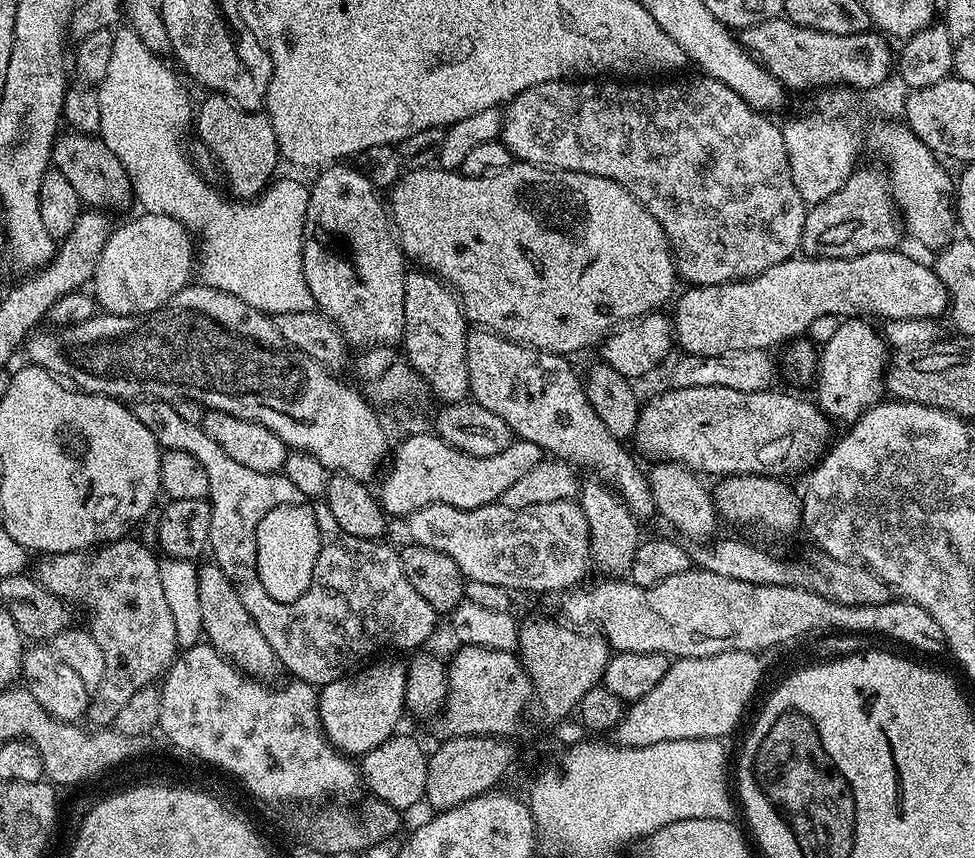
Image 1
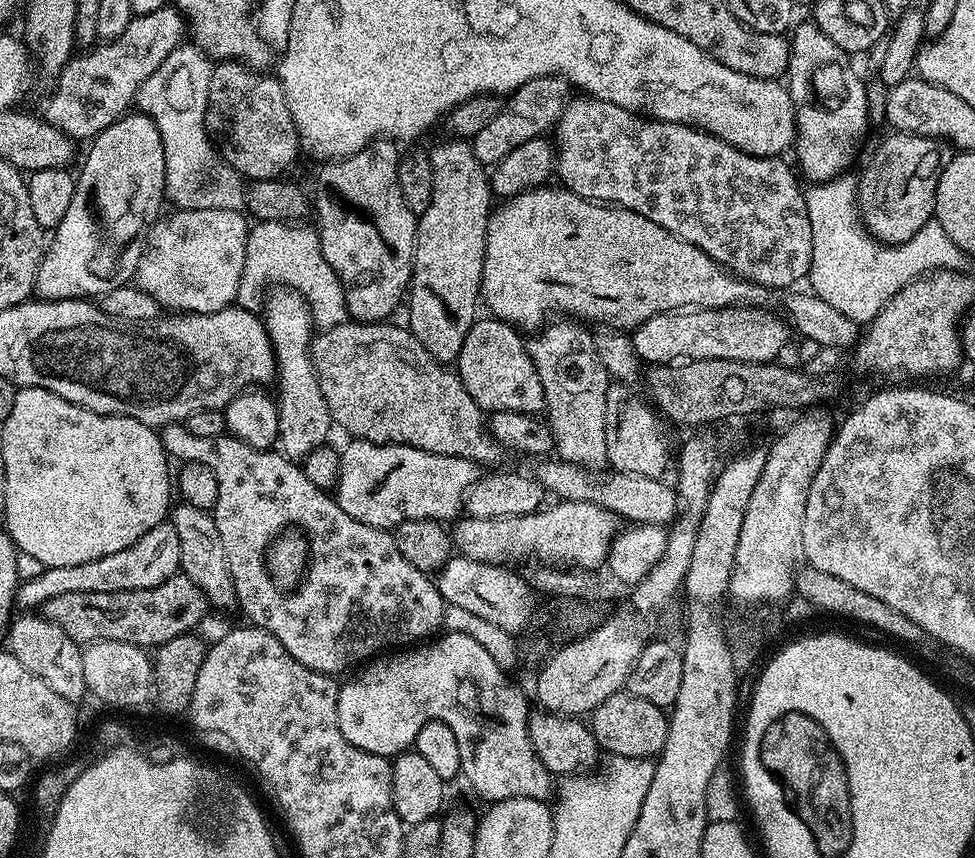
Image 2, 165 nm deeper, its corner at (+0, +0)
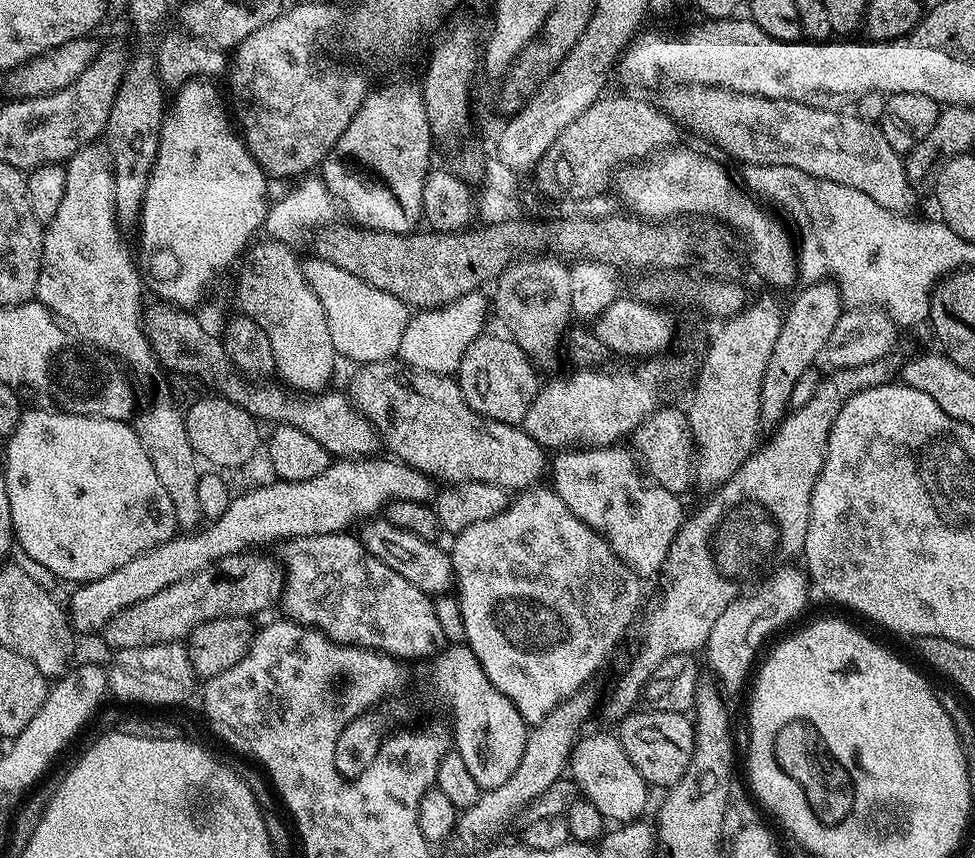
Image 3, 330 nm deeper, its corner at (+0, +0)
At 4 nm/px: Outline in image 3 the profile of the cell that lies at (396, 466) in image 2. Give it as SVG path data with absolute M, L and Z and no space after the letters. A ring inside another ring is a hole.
M336 458L329 463L326 471L318 474L318 478L310 478L306 482L276 478L273 484L252 488L241 496L240 493L233 495L230 506L226 506L226 514L217 520L187 534L173 536L138 554L138 558L130 558L126 566L118 566L118 570L102 578L81 583L72 601L66 604L73 629L77 633L99 633L106 622L110 622L114 614L126 610L126 606L134 606L134 602L142 602L142 598L150 598L158 594L158 590L166 590L166 586L182 582L182 578L190 578L190 574L218 562L223 556L237 556L239 552L255 549L255 544L275 545L285 538L348 532L355 520L363 522L383 513L391 500L428 502L433 499L434 481L431 476L395 458L380 459Z

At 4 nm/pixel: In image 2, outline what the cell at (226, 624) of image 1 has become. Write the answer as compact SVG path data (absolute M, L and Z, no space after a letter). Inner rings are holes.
M183 502L177 503L171 509L170 523L174 526L174 534L178 534L178 554L180 555L180 572L202 594L206 594L209 605L216 608L233 608L237 607L236 591L234 582L230 578L230 566L226 562L226 550L222 550L222 534L218 534L218 526L214 526L214 518L211 511L190 506Z

